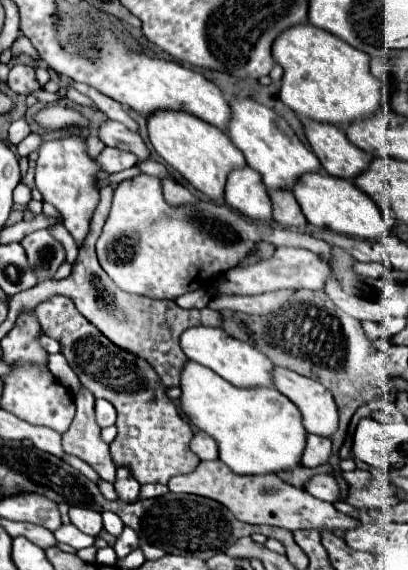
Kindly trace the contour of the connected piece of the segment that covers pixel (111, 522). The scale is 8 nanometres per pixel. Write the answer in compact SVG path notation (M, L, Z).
M105 511L105 513L101 513L103 515L103 523L105 523L105 531L107 533L111 533L111 535L115 535L115 537L119 537L119 533L123 531L123 521L115 515L115 513L109 513L109 511Z

